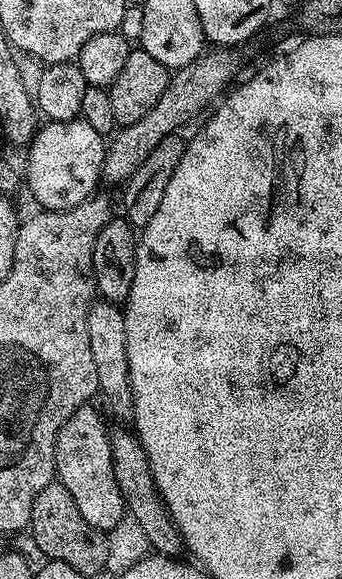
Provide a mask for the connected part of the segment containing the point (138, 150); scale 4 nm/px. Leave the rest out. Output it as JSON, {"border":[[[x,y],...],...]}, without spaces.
{"border":[[[218,45],[213,49],[203,50],[202,54],[197,55],[188,65],[177,68],[171,74],[170,84],[164,89],[160,101],[156,101],[156,105],[148,109],[148,113],[144,113],[140,121],[121,128],[107,142],[101,182],[125,185],[132,177],[132,173],[136,173],[136,169],[144,165],[144,157],[148,157],[148,153],[152,153],[152,149],[156,149],[156,145],[160,145],[164,137],[181,132],[183,130],[181,127],[185,123],[192,122],[206,106],[209,108],[239,78],[238,55],[234,51],[237,50],[233,46]]]}

